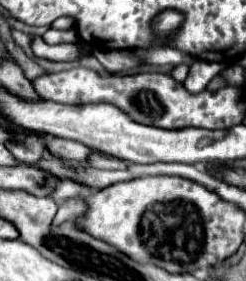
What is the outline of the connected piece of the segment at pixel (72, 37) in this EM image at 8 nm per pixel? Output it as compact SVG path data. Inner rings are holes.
M49 28L43 34L43 40L47 44L61 44L61 42L77 42L79 36L77 36L77 30L55 30L55 28Z

